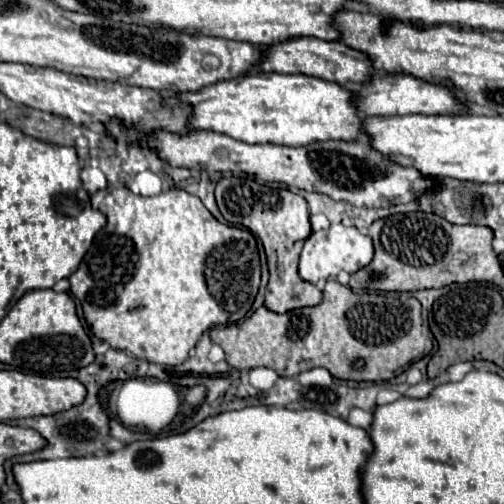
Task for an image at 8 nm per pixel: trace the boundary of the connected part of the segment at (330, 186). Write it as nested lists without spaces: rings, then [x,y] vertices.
[[[191,130],[185,136],[171,132],[157,132],[145,138],[145,146],[157,148],[159,156],[171,166],[205,168],[219,172],[247,172],[265,182],[283,182],[289,188],[301,188],[307,192],[321,192],[333,200],[345,200],[365,208],[389,208],[393,204],[405,204],[419,198],[423,192],[435,190],[435,180],[419,174],[417,168],[403,168],[387,156],[379,156],[375,148],[365,140],[357,142],[315,142],[301,148],[277,146],[277,144],[245,144],[225,134]]]

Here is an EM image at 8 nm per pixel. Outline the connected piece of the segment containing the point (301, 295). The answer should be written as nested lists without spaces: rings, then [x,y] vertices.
[[[229,176],[229,178],[219,180],[215,188],[215,198],[217,198],[217,206],[221,214],[225,216],[229,224],[245,226],[263,242],[269,274],[271,274],[267,292],[265,292],[265,306],[279,314],[295,310],[295,308],[317,306],[323,298],[321,292],[311,282],[305,282],[297,272],[297,260],[303,248],[303,240],[307,240],[307,236],[311,234],[309,210],[303,196],[293,194],[287,188],[275,190],[265,184],[257,184],[251,178]]]

